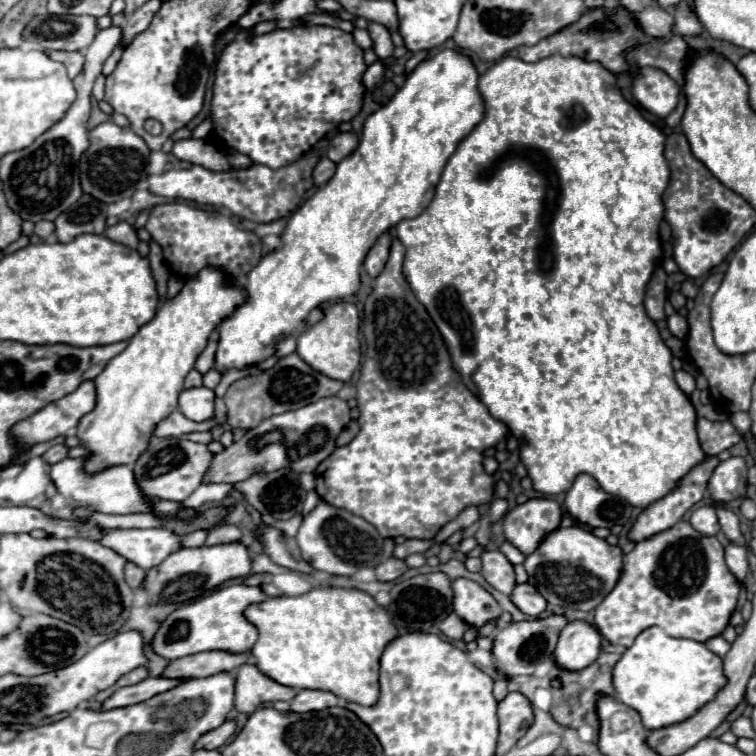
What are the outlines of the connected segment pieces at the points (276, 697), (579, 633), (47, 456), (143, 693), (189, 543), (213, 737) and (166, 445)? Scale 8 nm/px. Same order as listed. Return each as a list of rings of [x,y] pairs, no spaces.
[[[244,663],[236,675],[236,709],[240,713],[254,713],[262,703],[290,701],[298,689],[284,687],[258,671],[256,665]]]
[[[572,621],[560,633],[554,663],[560,665],[560,669],[586,669],[600,655],[600,643],[602,637],[596,627],[584,621]]]
[[[58,443],[58,445],[50,447],[42,457],[44,457],[44,461],[48,461],[50,465],[54,465],[54,463],[62,461],[64,457],[68,457],[68,447],[66,447],[64,443]]]
[[[150,677],[150,679],[144,679],[136,685],[130,685],[130,687],[122,687],[118,689],[112,697],[108,697],[104,703],[102,703],[102,709],[116,709],[116,707],[128,707],[128,705],[136,705],[136,703],[142,703],[158,693],[164,693],[172,687],[176,687],[178,681],[174,679],[162,679],[162,677]]]
[[[215,525],[209,529],[192,531],[192,533],[184,535],[184,537],[182,537],[182,545],[184,545],[184,547],[202,547],[202,545],[204,545],[204,539],[206,539],[206,533],[209,533],[214,527],[218,526],[220,525]]]
[[[224,721],[218,729],[212,729],[212,731],[204,733],[196,741],[194,749],[218,749],[218,747],[222,747],[232,737],[234,729],[236,729],[236,723],[234,721]]]
[[[152,437],[144,455],[140,455],[138,461],[134,463],[136,485],[140,485],[140,491],[146,497],[182,501],[202,483],[202,475],[206,473],[210,459],[212,453],[202,443],[192,443],[180,437],[166,437],[166,439]]]

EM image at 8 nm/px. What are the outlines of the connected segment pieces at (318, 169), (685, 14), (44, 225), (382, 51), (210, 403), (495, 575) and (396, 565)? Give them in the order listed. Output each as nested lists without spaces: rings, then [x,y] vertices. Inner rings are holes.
[[[322,157],[322,159],[318,161],[318,165],[314,167],[314,183],[316,183],[316,185],[324,185],[326,181],[332,179],[334,171],[336,171],[336,163],[330,161],[328,157]]]
[[[680,5],[676,31],[682,35],[690,35],[690,37],[702,33],[702,25],[700,21],[696,21],[696,17],[692,17],[692,9],[688,9],[688,5]]]
[[[40,221],[34,227],[34,235],[38,235],[42,241],[52,239],[52,233],[54,233],[54,223],[50,223],[50,221]]]
[[[370,23],[368,31],[370,31],[370,37],[374,41],[374,53],[378,55],[378,59],[388,59],[392,55],[392,51],[394,51],[388,29],[384,25],[380,25],[380,23]]]
[[[196,387],[196,389],[186,389],[180,393],[178,399],[178,409],[192,421],[208,421],[212,419],[214,413],[214,391],[208,387]]]
[[[484,549],[480,559],[482,559],[482,575],[484,575],[484,579],[494,589],[498,589],[500,593],[510,595],[514,585],[516,585],[512,563],[500,551],[496,551],[496,549],[492,549],[492,551]]]
[[[390,557],[388,561],[384,561],[384,563],[380,563],[380,565],[376,567],[376,579],[378,579],[378,581],[396,581],[406,569],[408,569],[408,567],[406,567],[404,561]]]

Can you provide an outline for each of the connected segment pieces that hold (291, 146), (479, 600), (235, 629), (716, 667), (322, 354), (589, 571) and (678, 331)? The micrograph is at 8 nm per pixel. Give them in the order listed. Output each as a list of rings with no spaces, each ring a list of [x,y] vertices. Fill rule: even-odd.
[[[294,25],[292,29],[274,29],[260,37],[238,31],[236,39],[220,53],[216,63],[216,81],[212,89],[214,135],[224,147],[248,155],[254,163],[262,163],[270,169],[284,167],[304,155],[328,131],[336,129],[342,121],[350,121],[360,111],[364,71],[364,53],[354,43],[352,33],[334,27]]]
[[[454,579],[452,591],[454,591],[454,601],[452,601],[454,611],[468,625],[480,627],[486,621],[500,617],[500,613],[502,613],[498,603],[494,601],[494,597],[470,579]]]
[[[228,585],[214,589],[208,597],[194,599],[172,611],[158,627],[152,639],[152,651],[162,659],[178,659],[204,651],[228,651],[228,653],[248,653],[258,639],[258,631],[252,623],[244,619],[244,609],[250,603],[264,601],[266,595],[260,587],[248,585]]]
[[[660,627],[644,629],[614,665],[616,697],[636,709],[646,729],[660,729],[692,717],[726,683],[722,659],[694,639],[676,639]]]
[[[332,303],[324,307],[324,317],[298,335],[296,353],[312,365],[312,369],[338,381],[350,381],[360,365],[360,315],[354,303]]]
[[[576,525],[558,527],[546,533],[536,551],[526,555],[524,561],[528,583],[534,585],[548,603],[580,611],[596,609],[600,601],[614,589],[620,575],[620,565],[620,547],[608,545],[604,539],[594,537],[590,531],[584,531]]]
[[[674,313],[672,317],[668,317],[668,329],[670,329],[670,333],[672,333],[674,337],[684,339],[684,337],[688,335],[688,321],[686,321],[682,315]]]

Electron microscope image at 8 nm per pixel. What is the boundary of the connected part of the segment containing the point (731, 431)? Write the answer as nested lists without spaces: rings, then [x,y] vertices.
[[[700,417],[696,421],[696,429],[702,451],[706,455],[718,455],[724,449],[734,447],[742,439],[730,421],[710,421]]]

